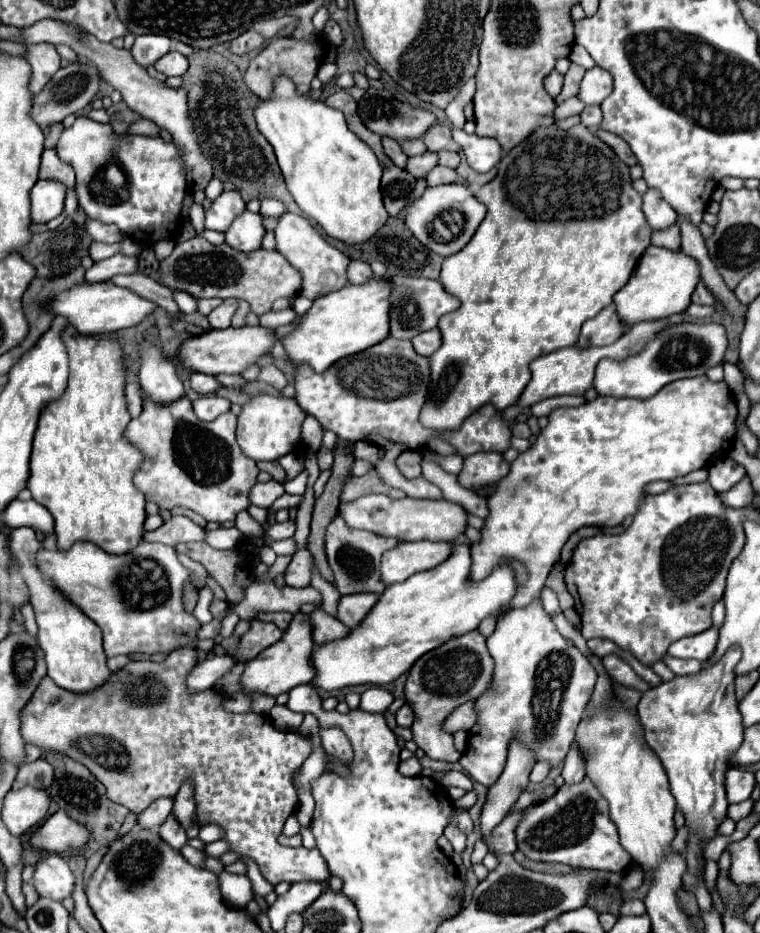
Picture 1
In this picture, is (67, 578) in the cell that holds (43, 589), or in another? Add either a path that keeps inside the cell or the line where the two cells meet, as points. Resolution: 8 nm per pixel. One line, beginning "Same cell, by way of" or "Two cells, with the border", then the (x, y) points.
Two cells, with the border (42, 548), (36, 557), (39, 570), (44, 577), (51, 579), (54, 585), (73, 604), (78, 605), (99, 626), (102, 632), (103, 650)

